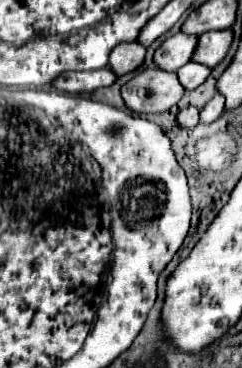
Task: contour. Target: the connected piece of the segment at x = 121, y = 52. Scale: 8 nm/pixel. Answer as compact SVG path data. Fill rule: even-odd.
M125 42L125 44L117 44L111 50L107 66L121 76L137 70L143 64L143 58L145 58L145 46L141 46L139 42Z

